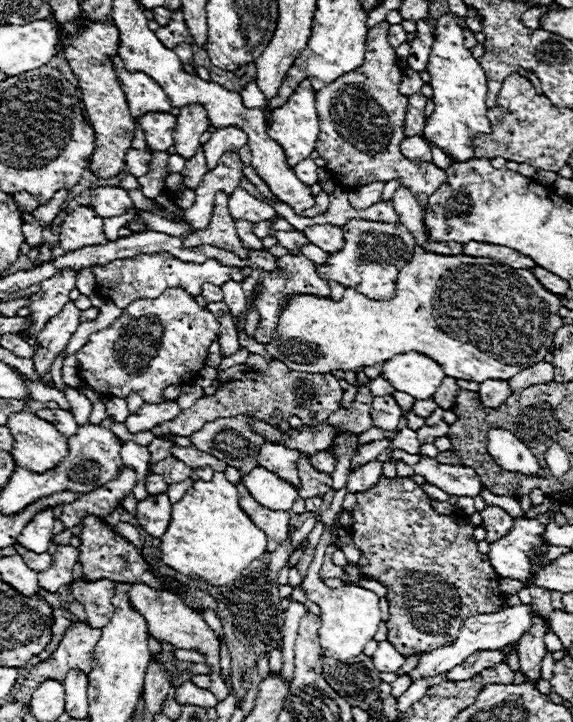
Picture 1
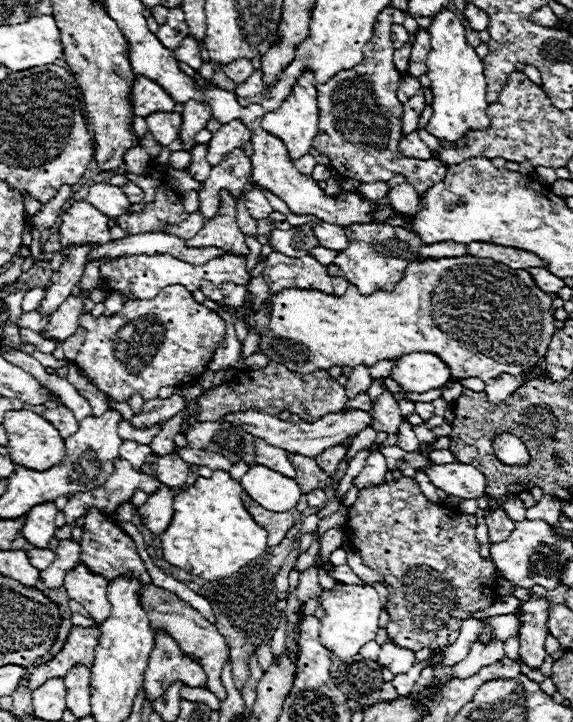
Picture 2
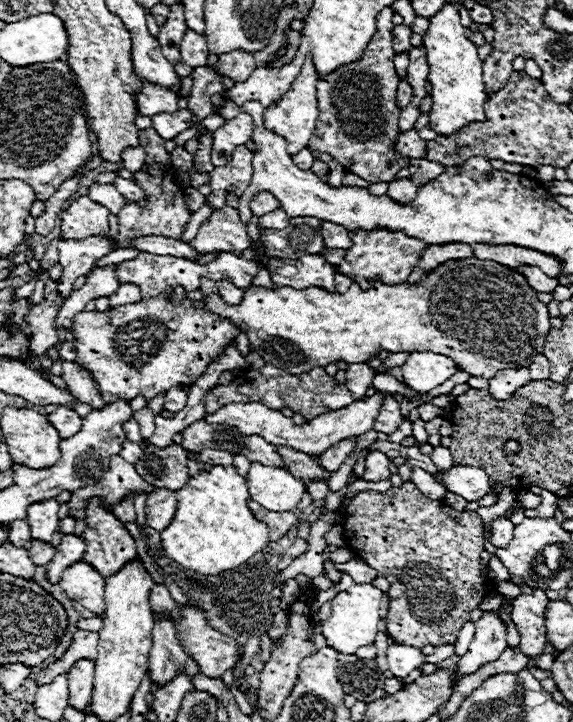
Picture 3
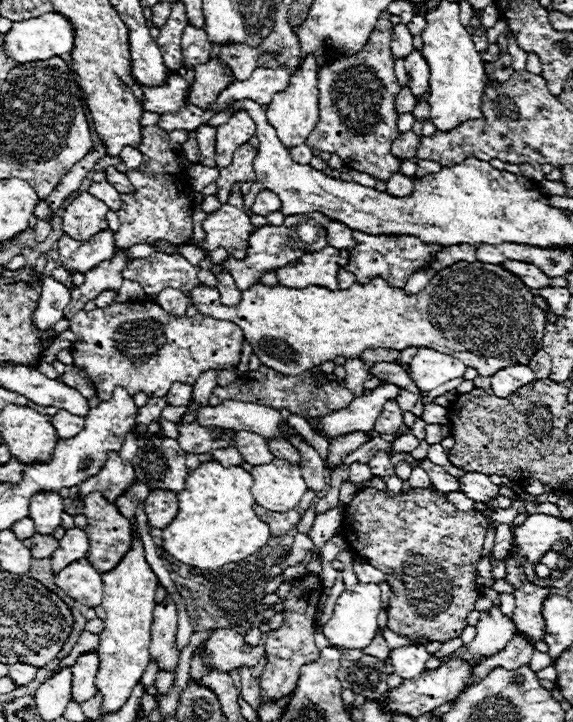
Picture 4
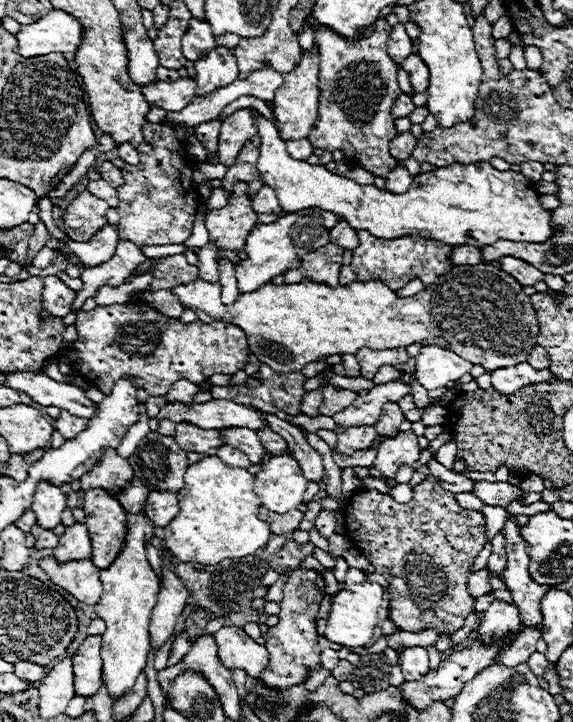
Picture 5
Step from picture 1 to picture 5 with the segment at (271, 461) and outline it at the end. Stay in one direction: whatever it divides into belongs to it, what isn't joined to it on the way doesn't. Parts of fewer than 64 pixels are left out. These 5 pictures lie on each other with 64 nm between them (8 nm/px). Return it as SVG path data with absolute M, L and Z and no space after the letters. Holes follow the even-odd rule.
M224 428L224 442L230 446L236 446L240 452L244 452L252 464L258 464L262 456L266 454L266 448L262 446L258 434L248 428Z

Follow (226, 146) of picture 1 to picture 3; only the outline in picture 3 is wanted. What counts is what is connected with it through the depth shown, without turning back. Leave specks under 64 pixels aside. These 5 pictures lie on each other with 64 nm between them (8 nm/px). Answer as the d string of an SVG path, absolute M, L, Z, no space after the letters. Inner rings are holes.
M238 114L236 118L228 120L222 128L212 134L212 164L224 166L230 162L232 150L236 146L246 144L252 138L252 118L248 114Z

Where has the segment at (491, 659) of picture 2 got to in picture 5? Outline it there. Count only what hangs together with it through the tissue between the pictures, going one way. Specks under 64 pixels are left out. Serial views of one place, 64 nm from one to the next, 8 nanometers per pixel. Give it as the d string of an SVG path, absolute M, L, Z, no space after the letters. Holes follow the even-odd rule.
M494 600L488 610L484 610L484 620L478 626L478 640L484 646L492 642L504 640L508 634L516 634L520 630L520 618L516 604L506 604L502 600Z

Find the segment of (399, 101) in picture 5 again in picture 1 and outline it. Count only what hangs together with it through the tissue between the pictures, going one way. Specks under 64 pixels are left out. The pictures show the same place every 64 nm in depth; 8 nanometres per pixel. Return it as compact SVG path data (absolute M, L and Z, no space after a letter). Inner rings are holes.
M404 68L404 70L402 70L400 94L408 94L408 96L418 94L422 86L424 86L424 82L422 82L422 78L420 78L418 72L414 72L414 70L410 70L410 68Z

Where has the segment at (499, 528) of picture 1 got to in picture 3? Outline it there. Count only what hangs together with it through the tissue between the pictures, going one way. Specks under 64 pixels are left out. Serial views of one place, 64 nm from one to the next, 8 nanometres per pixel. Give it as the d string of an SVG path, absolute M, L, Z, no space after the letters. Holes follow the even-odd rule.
M498 516L490 522L490 530L492 530L492 544L494 546L506 546L510 540L512 540L512 532L514 532L514 524L504 518L504 516Z

